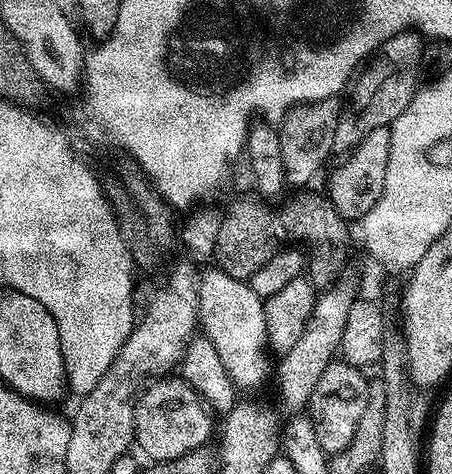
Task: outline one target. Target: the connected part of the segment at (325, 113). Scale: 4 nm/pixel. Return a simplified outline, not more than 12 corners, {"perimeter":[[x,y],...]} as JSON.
{"perimeter":[[339,96],[278,125],[286,183],[302,189],[332,155]]}

